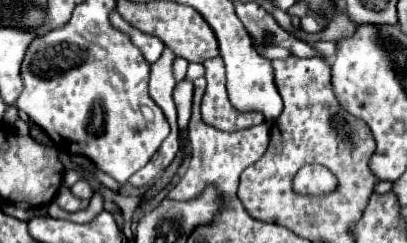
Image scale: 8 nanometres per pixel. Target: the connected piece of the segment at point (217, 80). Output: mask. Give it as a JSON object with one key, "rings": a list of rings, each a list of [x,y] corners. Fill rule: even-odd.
{"rings":[[[220,56],[206,60],[202,63],[206,69],[206,93],[202,99],[202,119],[222,131],[238,131],[238,129],[248,129],[254,125],[264,123],[262,113],[242,113],[236,111],[230,101],[226,90],[226,72],[224,61]]]}

